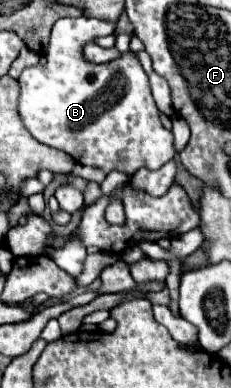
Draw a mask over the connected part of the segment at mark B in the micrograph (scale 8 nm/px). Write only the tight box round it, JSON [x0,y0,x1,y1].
[18,16,176,174]

